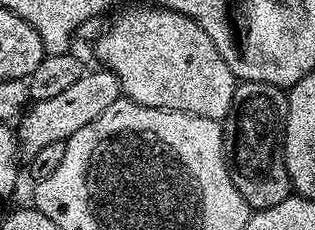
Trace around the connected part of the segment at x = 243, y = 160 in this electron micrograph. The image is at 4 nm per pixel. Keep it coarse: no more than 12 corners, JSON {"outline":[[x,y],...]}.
{"outline":[[240,81],[224,126],[230,179],[249,210],[293,192],[288,95]]}

